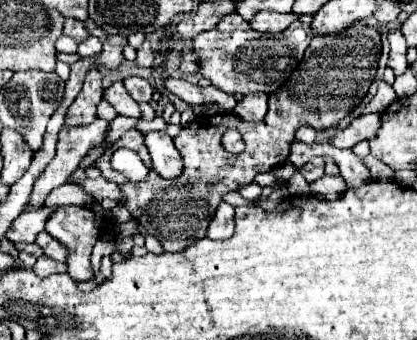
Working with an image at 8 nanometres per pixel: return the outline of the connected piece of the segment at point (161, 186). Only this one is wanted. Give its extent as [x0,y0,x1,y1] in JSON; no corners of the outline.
[95,25,381,251]

